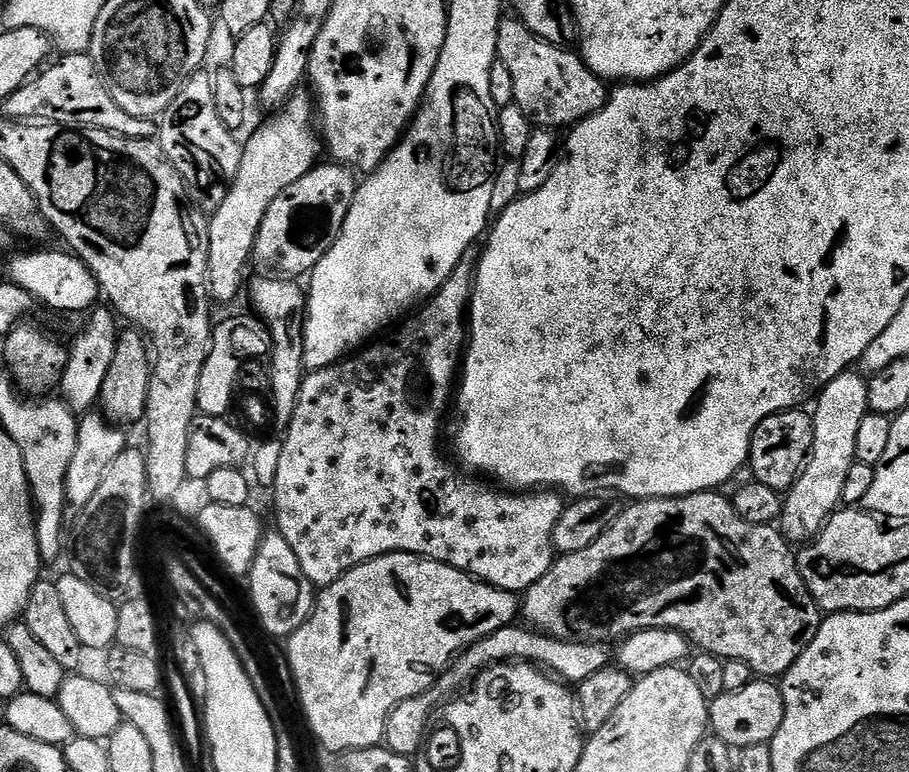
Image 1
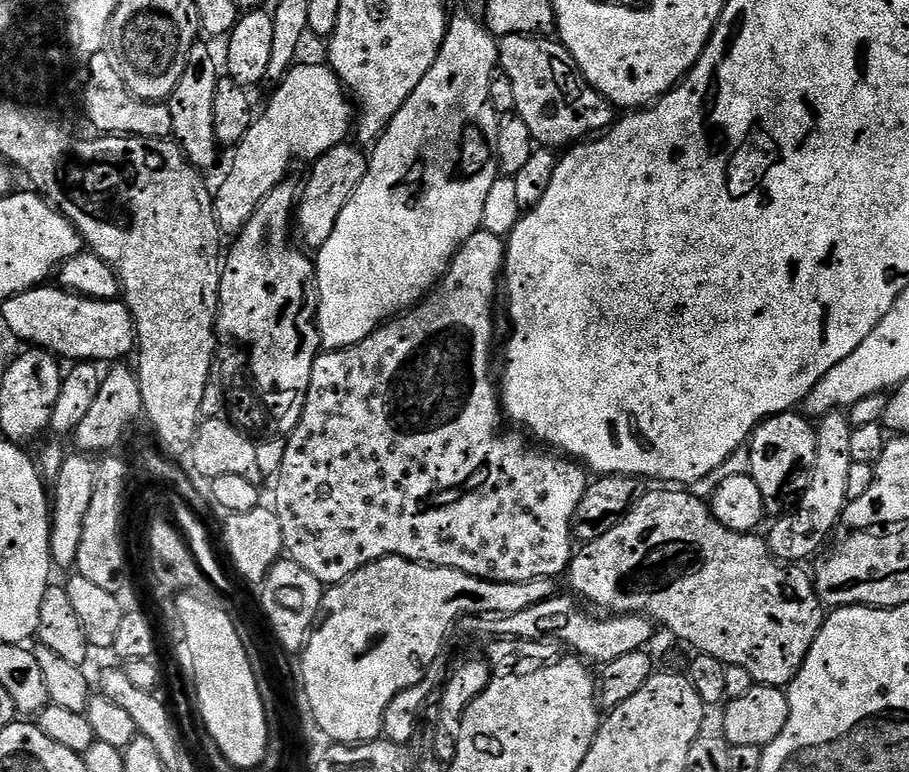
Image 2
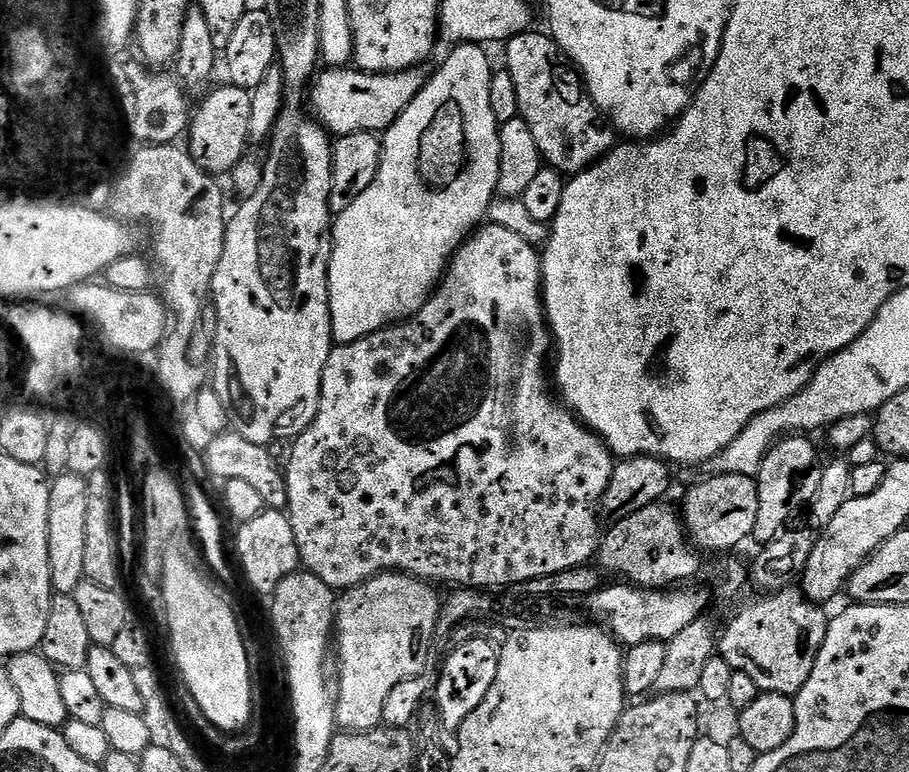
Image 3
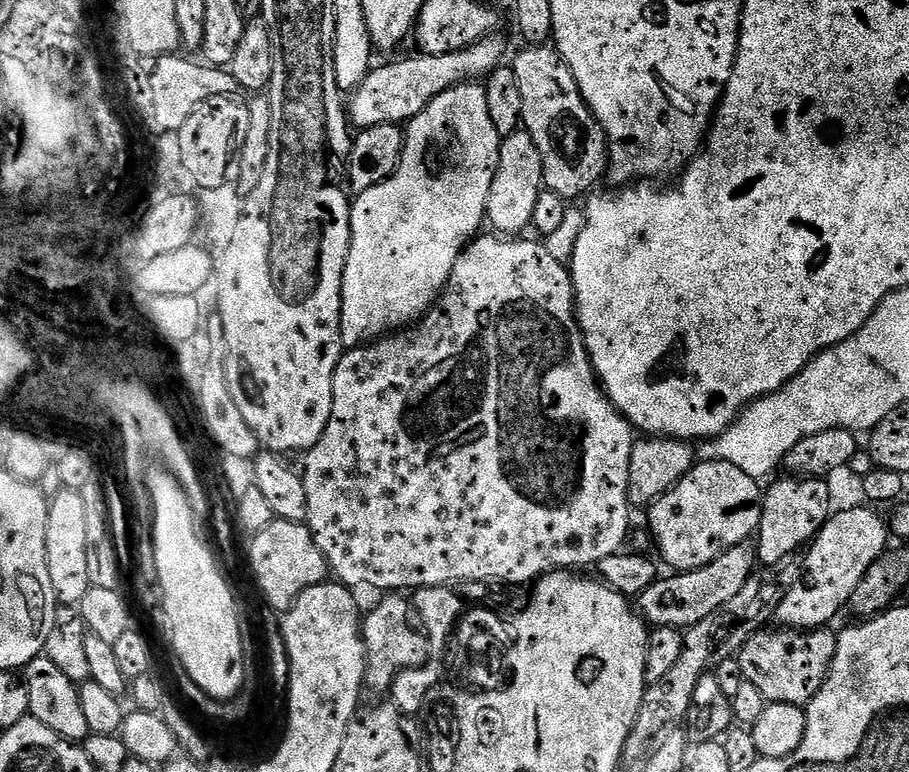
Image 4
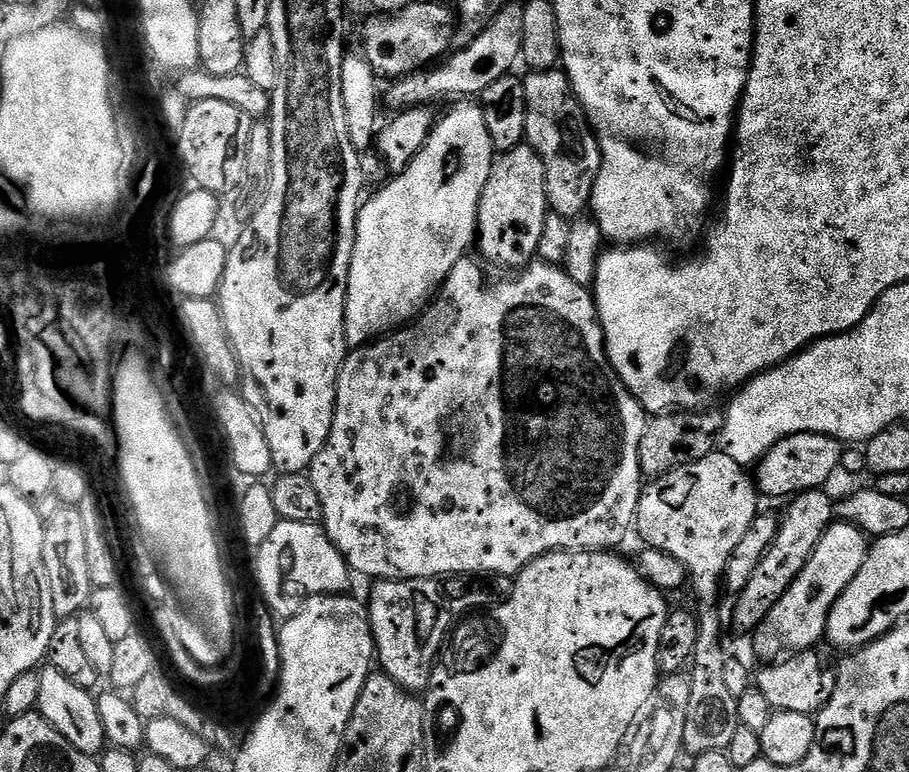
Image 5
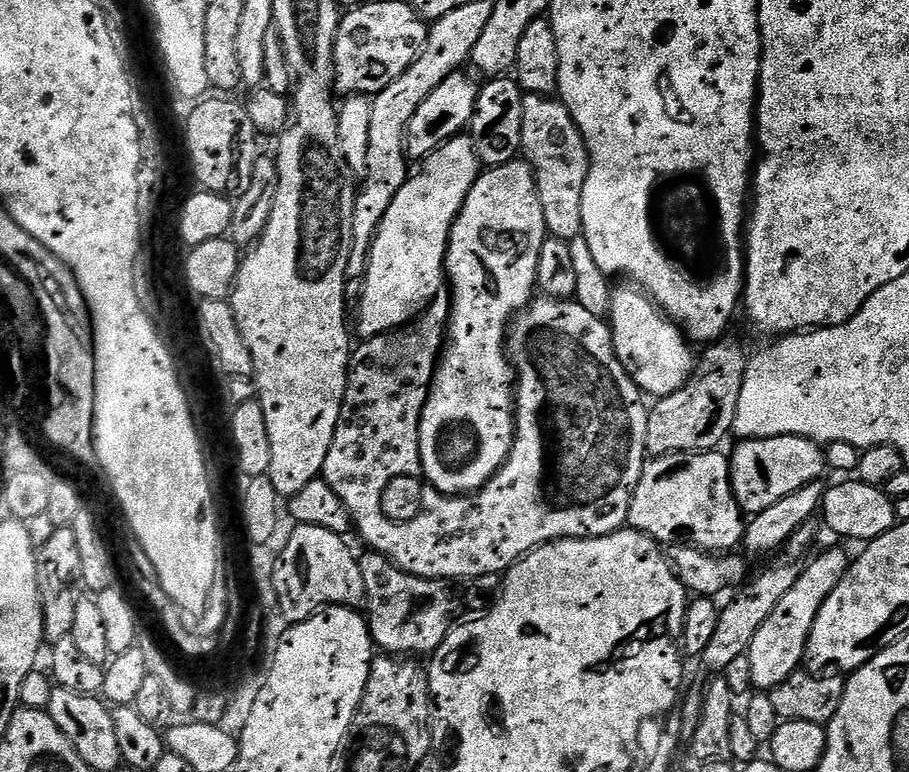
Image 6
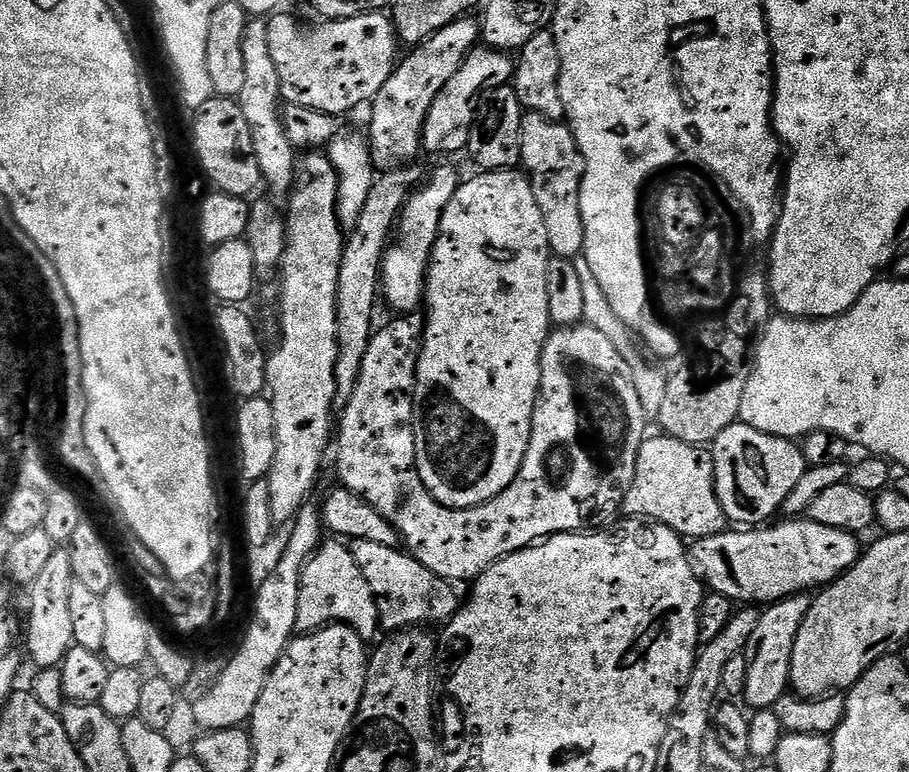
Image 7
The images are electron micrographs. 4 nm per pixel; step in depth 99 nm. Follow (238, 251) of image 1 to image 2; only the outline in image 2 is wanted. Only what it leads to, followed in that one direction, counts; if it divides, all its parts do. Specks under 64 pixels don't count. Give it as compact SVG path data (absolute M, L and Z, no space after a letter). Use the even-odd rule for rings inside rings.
M297 62L275 88L276 93L264 113L253 119L242 142L235 145L233 152L236 153L232 156L228 177L221 182L220 189L215 189L216 224L221 233L241 232L262 198L285 183L287 176L284 175L291 170L295 160L315 162L334 150L334 146L345 143L353 131L353 101L327 63Z

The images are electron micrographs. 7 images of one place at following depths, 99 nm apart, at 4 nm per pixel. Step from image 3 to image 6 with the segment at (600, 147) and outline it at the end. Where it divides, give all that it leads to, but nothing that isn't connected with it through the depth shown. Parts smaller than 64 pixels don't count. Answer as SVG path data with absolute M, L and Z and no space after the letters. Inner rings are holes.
M552 96L524 97L522 110L523 159L532 167L542 202L542 214L547 235L554 240L571 241L582 235L582 186L588 177L588 147L570 110Z

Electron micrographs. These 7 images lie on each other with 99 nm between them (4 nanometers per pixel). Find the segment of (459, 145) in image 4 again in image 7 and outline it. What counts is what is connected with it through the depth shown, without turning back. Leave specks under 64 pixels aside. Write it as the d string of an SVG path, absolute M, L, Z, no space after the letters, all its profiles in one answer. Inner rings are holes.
M440 168L424 185L417 187L408 197L400 214L394 239L384 254L382 269L382 296L396 314L412 314L424 300L424 280L428 276L428 263L438 238L442 214L450 206L450 198L459 190L462 176L452 168Z

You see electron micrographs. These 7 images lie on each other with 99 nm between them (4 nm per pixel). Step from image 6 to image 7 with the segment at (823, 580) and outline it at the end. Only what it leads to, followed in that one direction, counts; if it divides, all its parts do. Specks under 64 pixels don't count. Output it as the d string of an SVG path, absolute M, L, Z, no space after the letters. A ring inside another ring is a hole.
M801 594L778 600L761 611L758 627L755 628L754 634L750 634L750 642L746 649L748 669L742 700L749 709L775 709L778 698L782 698L789 691L790 658L794 654L794 638L798 638L798 630L811 605L812 600Z

